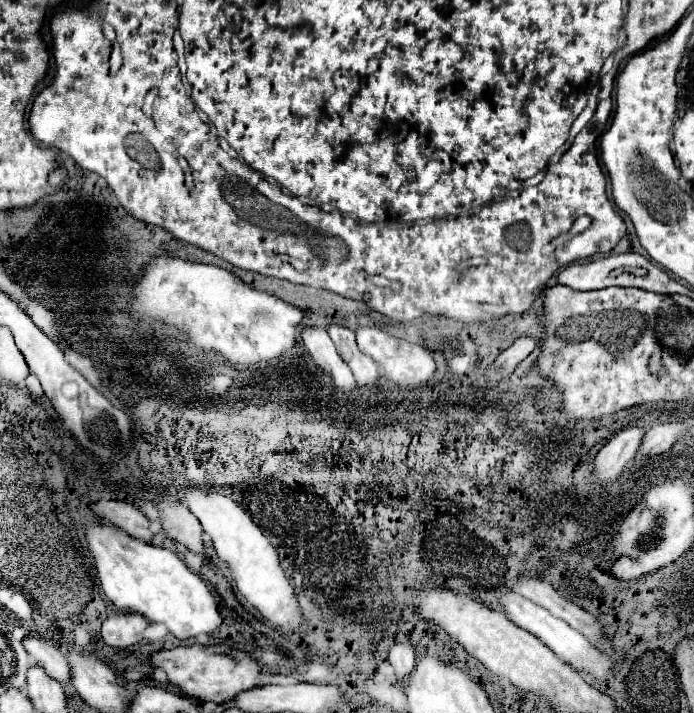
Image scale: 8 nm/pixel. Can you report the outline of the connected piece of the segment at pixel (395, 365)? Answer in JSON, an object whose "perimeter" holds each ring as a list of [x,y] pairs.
{"perimeter":[[[358,328],[356,330],[356,342],[358,342],[358,348],[370,356],[378,366],[380,370],[384,372],[384,376],[396,384],[398,388],[418,388],[418,386],[424,386],[436,372],[436,364],[434,364],[434,358],[432,354],[424,348],[424,346],[418,346],[418,344],[410,344],[406,340],[400,340],[400,338],[392,338],[390,334],[378,330],[378,328]]]}

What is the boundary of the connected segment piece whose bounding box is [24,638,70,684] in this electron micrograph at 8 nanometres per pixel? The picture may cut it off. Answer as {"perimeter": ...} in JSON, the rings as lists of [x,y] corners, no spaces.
{"perimeter":[[[26,638],[24,640],[24,648],[30,654],[30,658],[48,672],[48,676],[52,676],[54,680],[58,680],[60,684],[68,684],[70,682],[70,664],[66,660],[66,656],[62,658],[60,652],[54,648],[52,642],[42,640],[42,638]]]}

